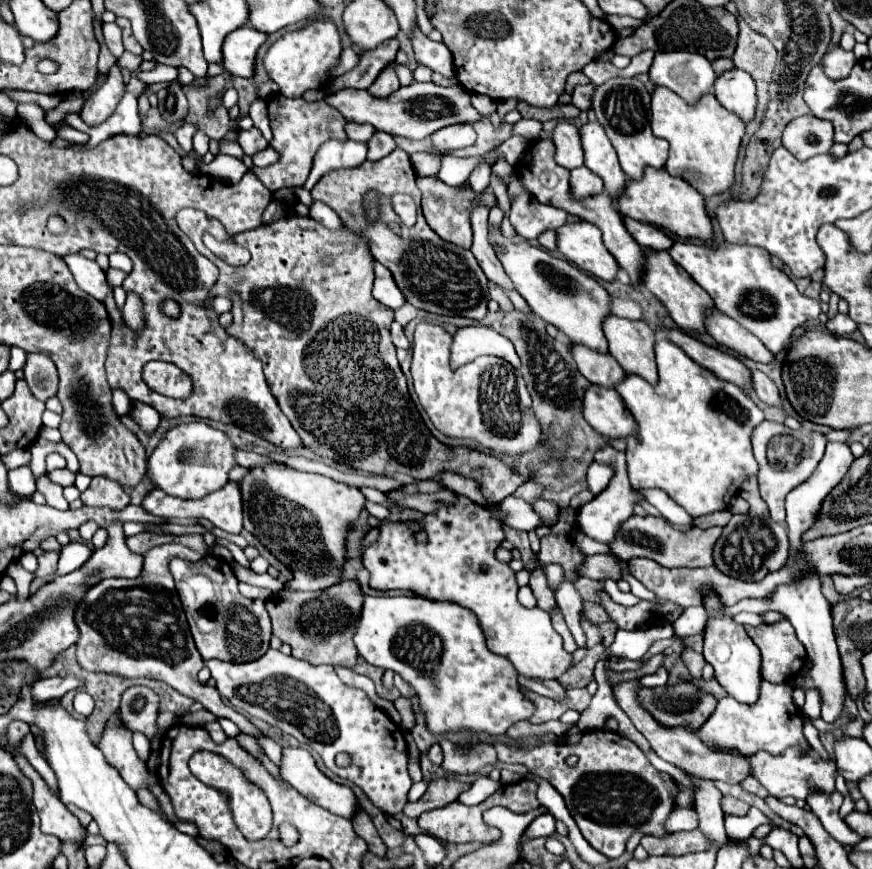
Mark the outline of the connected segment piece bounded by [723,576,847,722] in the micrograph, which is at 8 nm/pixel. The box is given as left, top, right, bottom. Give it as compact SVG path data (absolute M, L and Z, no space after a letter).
M805 576L803 580L799 580L795 584L779 586L765 600L743 600L743 602L739 602L733 608L723 608L723 612L731 614L731 616L741 612L741 610L755 612L755 614L767 612L767 610L775 610L775 612L781 612L781 614L785 614L789 618L789 622L793 624L793 628L797 632L797 638L803 642L803 646L807 650L807 660L809 660L809 670L795 678L795 688L801 688L803 692L815 688L819 692L819 696L821 696L821 718L825 722L835 722L843 714L843 706L845 706L845 698L847 698L847 688L845 688L841 658L839 658L837 644L835 644L829 602L821 594L819 578L817 576Z

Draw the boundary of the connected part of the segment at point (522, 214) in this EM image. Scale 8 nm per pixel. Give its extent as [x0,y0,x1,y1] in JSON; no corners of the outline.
[507,170,583,240]

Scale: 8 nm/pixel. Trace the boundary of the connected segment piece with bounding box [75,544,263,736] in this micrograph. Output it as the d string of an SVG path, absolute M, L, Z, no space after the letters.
M179 544L155 546L145 554L145 566L143 566L141 576L137 576L133 580L109 578L109 580L99 582L97 586L93 586L85 594L85 598L81 600L81 604L77 606L77 612L75 612L75 622L81 630L81 636L77 640L77 662L87 672L109 672L109 674L117 674L117 676L123 676L123 678L149 676L149 678L163 680L169 686L173 686L177 692L181 692L183 696L189 696L195 702L201 702L203 708L213 712L217 718L229 718L231 722L237 724L237 728L241 732L253 734L253 736L263 736L263 732L253 722L249 722L243 714L239 714L231 706L223 704L217 688L199 684L197 672L203 668L203 658L199 656L199 652L195 648L195 642L191 638L191 632L189 632L189 626L187 626L187 620L185 620L185 612L181 608L181 600L179 600L177 590L173 586L173 576L171 576L171 570L169 570L169 562L173 558L193 562L193 560L201 560L201 554L193 552L191 548L179 546Z

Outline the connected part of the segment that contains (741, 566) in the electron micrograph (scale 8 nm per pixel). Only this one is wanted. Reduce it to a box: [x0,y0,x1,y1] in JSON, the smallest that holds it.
[713,478,789,582]

